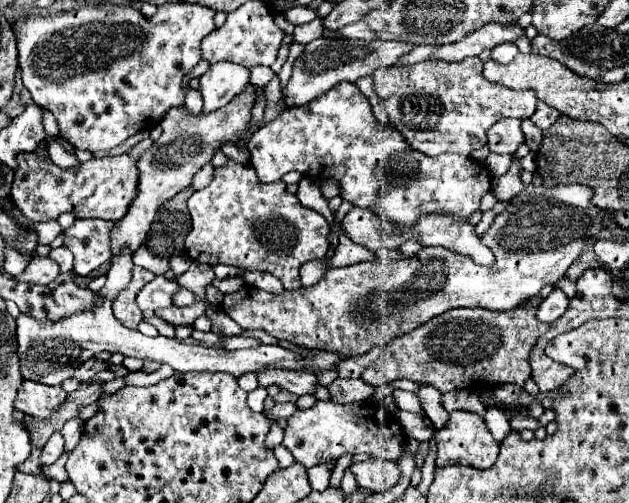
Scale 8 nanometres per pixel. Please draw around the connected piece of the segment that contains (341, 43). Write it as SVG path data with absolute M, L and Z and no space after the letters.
M351 38L313 40L305 46L303 54L295 60L293 76L287 84L287 88L283 88L283 98L285 98L287 106L303 106L303 104L315 100L317 96L325 94L329 88L333 88L339 82L355 82L361 76L375 74L375 70L379 70L379 68L397 64L399 58L409 52L411 52L409 42L385 42L385 40L365 42L365 40L351 40Z

